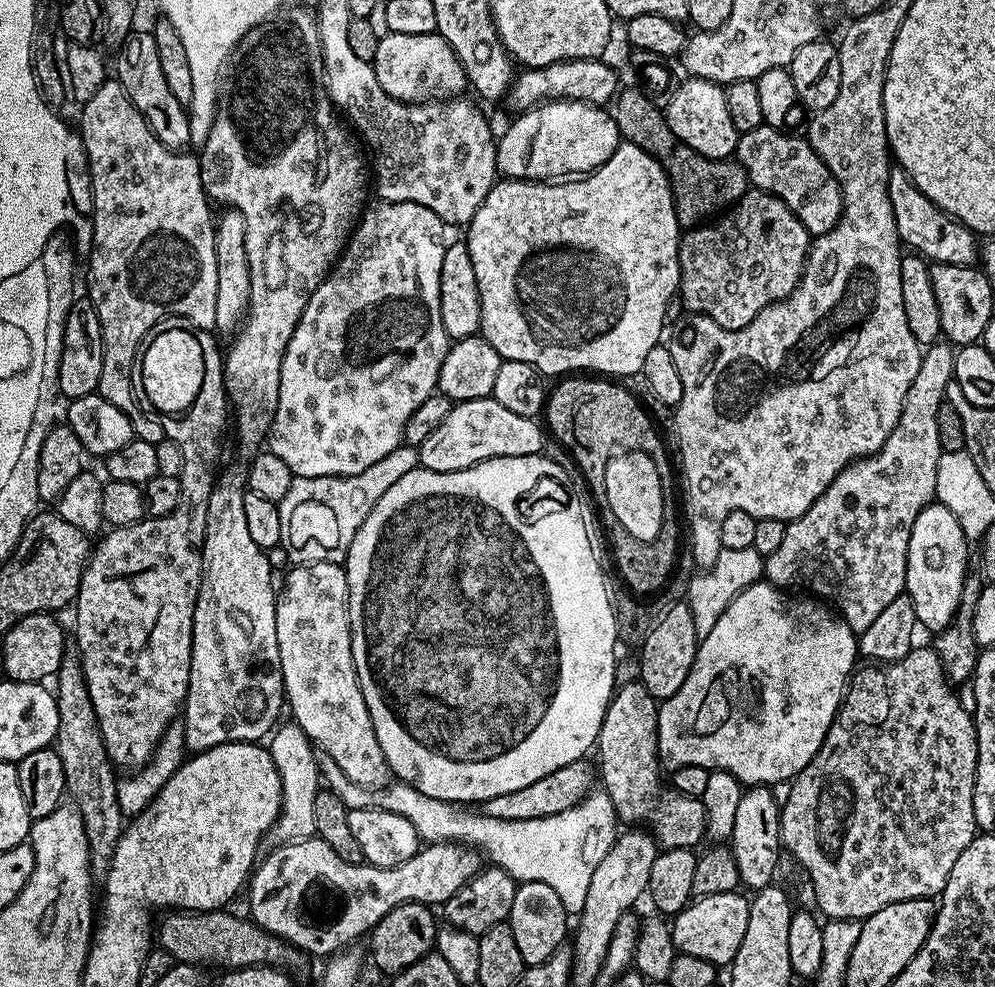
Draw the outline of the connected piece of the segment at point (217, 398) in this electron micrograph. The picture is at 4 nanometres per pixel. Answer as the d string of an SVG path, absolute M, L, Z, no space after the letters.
M166 316L144 335L138 346L132 392L144 413L153 416L162 426L165 437L176 443L184 459L184 465L178 469L182 498L169 516L148 516L137 524L112 528L109 536L101 535L100 545L91 549L74 601L74 647L80 654L86 690L94 706L108 758L117 769L137 770L148 764L164 732L181 715L188 693L194 606L200 589L206 509L210 506L210 494L221 467L220 439L224 436L224 423L230 420L230 405L224 391L222 352L216 349L212 335L209 329L194 326L194 322L184 316Z

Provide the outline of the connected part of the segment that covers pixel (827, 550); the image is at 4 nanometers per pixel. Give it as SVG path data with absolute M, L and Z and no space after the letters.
M937 342L927 345L923 349L920 369L914 382L910 382L910 390L906 394L906 402L902 406L902 414L898 418L898 426L894 426L894 430L890 430L890 438L886 438L886 442L873 456L862 456L847 464L838 474L838 478L834 478L834 482L830 482L830 486L826 486L826 490L817 498L814 506L810 506L810 510L806 510L806 514L802 514L796 520L787 521L788 529L782 538L781 545L778 546L778 550L774 550L774 554L770 554L764 561L763 579L767 583L775 584L777 588L785 590L803 590L813 597L823 598L829 605L834 606L835 611L844 617L850 630L857 634L864 632L866 626L874 626L874 618L878 618L878 614L882 614L882 610L886 610L886 606L890 606L890 602L894 602L894 598L905 595L904 583L906 582L910 530L914 530L914 518L918 518L918 514L922 514L926 505L933 503L936 495L938 458L941 454L940 443L938 442L938 406L945 403L946 386L953 383L955 361L956 352L951 343Z

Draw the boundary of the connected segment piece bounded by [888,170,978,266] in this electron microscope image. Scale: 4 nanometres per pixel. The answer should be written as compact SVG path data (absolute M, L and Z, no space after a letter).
M892 170L888 174L888 197L894 210L896 232L913 253L919 254L932 264L953 264L954 266L972 266L978 260L978 237L961 220L943 212L903 170Z

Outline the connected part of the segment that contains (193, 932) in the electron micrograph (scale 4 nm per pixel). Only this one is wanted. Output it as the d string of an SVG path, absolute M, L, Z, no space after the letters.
M225 909L210 912L187 913L176 910L167 916L156 928L156 940L179 963L197 965L202 962L222 964L232 970L257 966L279 966L293 970L300 964L301 953L285 940L271 936L264 928L258 927L251 919L239 920Z

